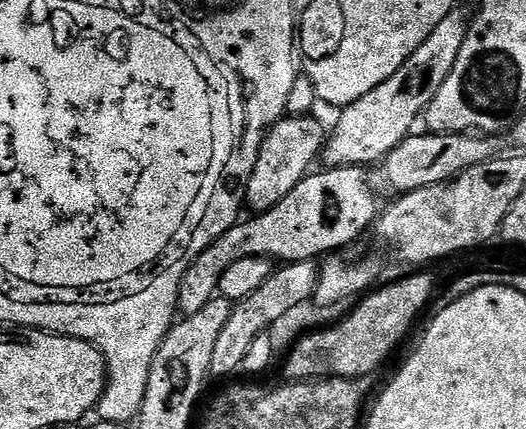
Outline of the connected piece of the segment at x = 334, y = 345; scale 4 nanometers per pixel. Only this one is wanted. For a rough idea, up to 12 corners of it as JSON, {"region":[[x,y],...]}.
{"region":[[429,274],[366,293],[303,335],[286,379],[376,375],[433,294]]}

